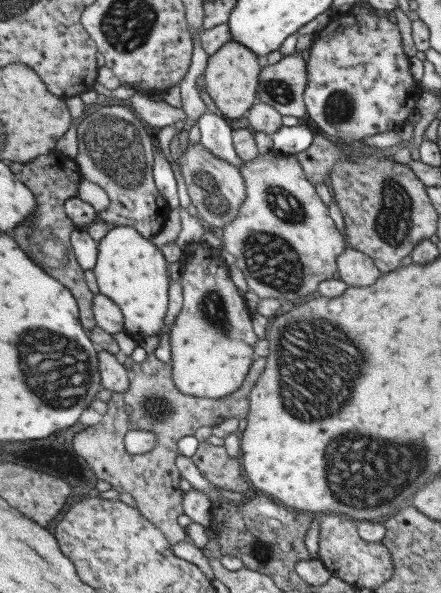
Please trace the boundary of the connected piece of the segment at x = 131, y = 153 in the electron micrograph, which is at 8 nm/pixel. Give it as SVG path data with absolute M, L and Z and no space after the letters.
M108 105L89 113L76 128L78 151L73 160L81 177L93 184L97 183L108 196L110 203L107 208L97 212L97 220L111 223L113 226L131 226L146 239L156 235L168 213L168 204L158 195L152 179L152 164L154 157L154 138L147 134L145 126L135 113L129 108L120 105Z

